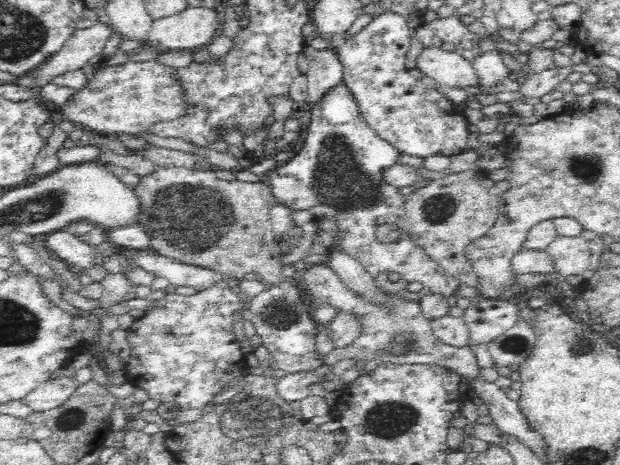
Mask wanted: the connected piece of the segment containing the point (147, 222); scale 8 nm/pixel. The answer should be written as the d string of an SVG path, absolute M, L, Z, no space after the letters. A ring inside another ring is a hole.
M158 167L154 173L145 176L145 178L134 187L137 196L142 204L142 216L141 221L138 224L143 227L151 235L151 249L157 254L167 256L177 262L183 262L190 264L191 266L202 266L203 268L210 268L224 274L227 279L231 280L234 284L241 281L247 276L248 272L254 272L258 278L264 283L269 282L275 285L280 282L284 282L287 278L282 275L282 268L280 264L281 249L279 249L279 241L275 240L273 233L272 220L270 219L270 208L274 204L278 203L275 195L272 193L271 185L265 180L260 180L258 183L251 183L249 180L240 181L238 179L234 181L225 181L217 178L215 170L202 170L192 171L184 168L161 168Z

